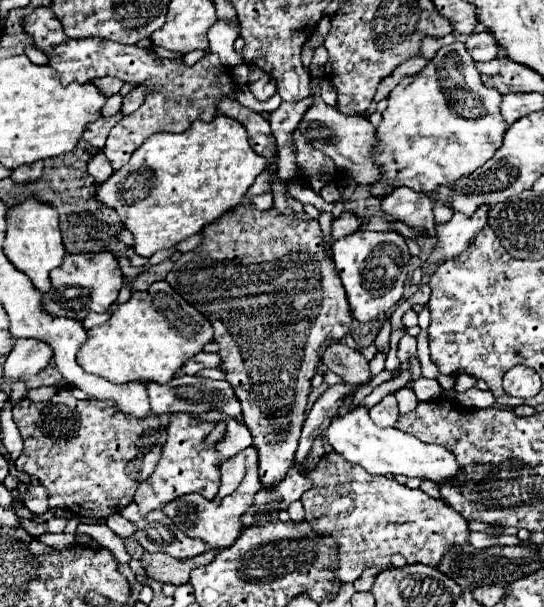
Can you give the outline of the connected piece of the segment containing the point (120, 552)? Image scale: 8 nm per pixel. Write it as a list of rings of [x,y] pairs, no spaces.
[[[79,522],[75,534],[87,534],[93,540],[95,540],[95,534],[97,534],[99,542],[105,548],[109,548],[109,552],[117,558],[117,562],[123,562],[125,564],[125,562],[131,560],[131,556],[127,554],[125,546],[123,546],[123,540],[109,526],[105,526],[105,524],[83,524],[83,522]]]

